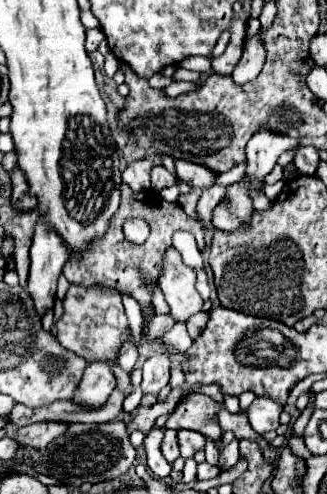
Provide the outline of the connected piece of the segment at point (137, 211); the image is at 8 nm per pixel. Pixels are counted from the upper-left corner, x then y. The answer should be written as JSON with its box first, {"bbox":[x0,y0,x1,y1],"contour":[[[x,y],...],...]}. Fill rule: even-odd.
{"bbox":[64,184,206,316],"contour":[[[122,184],[120,190],[122,190],[122,204],[120,204],[120,210],[112,218],[112,226],[108,228],[108,234],[104,238],[100,238],[100,242],[96,242],[96,246],[92,246],[92,250],[88,250],[88,254],[84,254],[84,258],[80,258],[80,262],[66,262],[64,276],[68,278],[70,284],[78,284],[78,286],[86,286],[86,288],[98,284],[108,290],[118,290],[122,296],[132,296],[138,300],[142,314],[146,316],[152,310],[152,288],[146,288],[146,282],[158,282],[164,252],[166,252],[166,248],[172,246],[172,234],[176,230],[190,232],[196,238],[198,248],[202,250],[206,244],[204,242],[204,228],[196,220],[188,218],[180,204],[170,204],[170,202],[162,200],[160,194],[156,200],[156,196],[150,190],[134,192],[126,184]],[[132,216],[144,218],[150,224],[150,230],[152,230],[150,238],[142,246],[128,244],[124,240],[122,222]]]}

